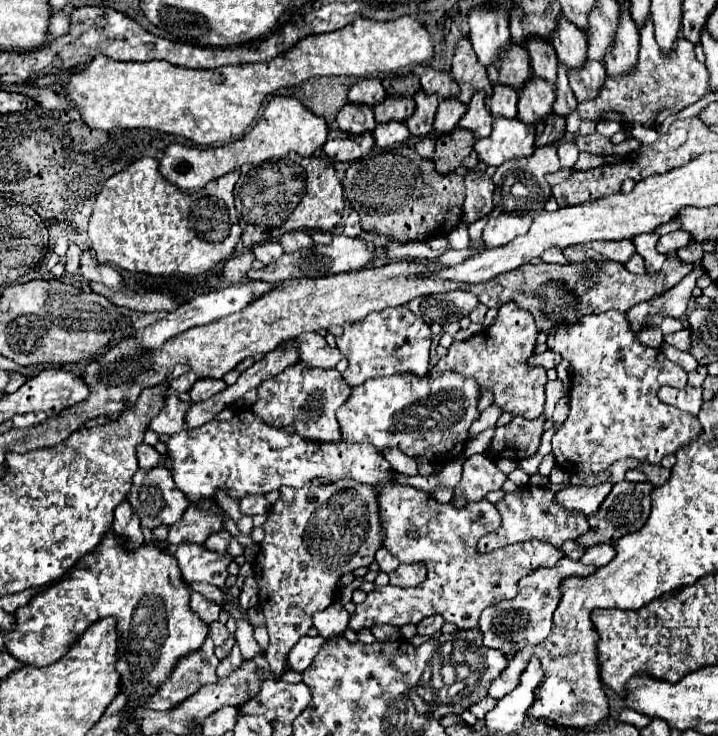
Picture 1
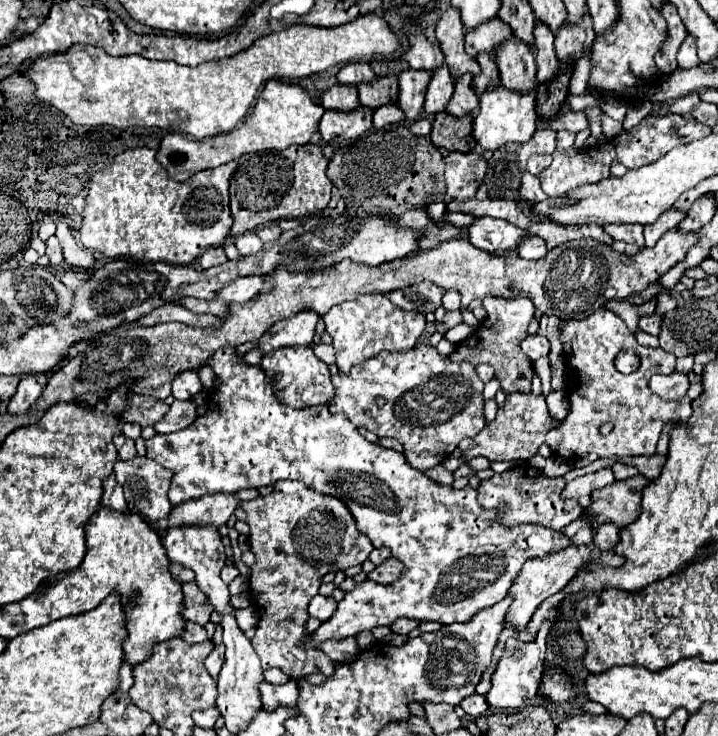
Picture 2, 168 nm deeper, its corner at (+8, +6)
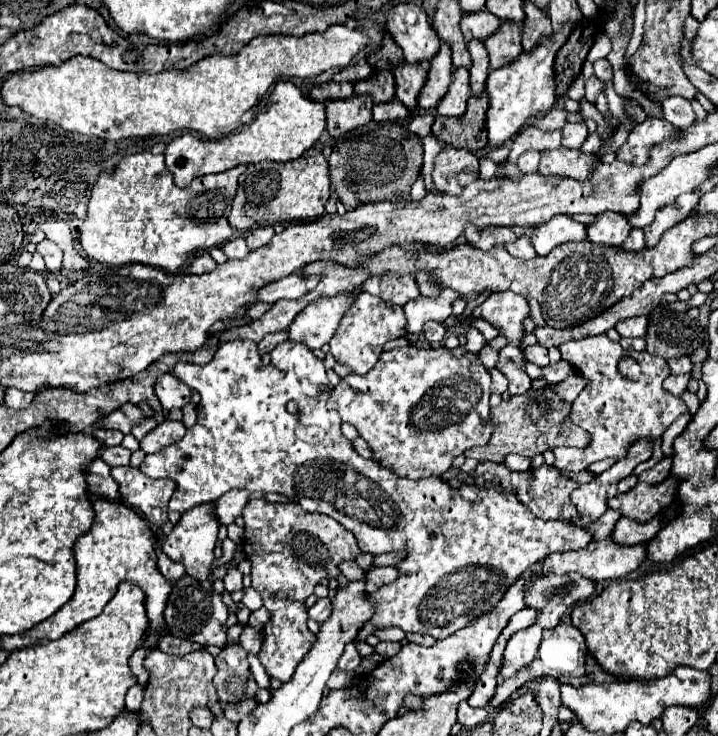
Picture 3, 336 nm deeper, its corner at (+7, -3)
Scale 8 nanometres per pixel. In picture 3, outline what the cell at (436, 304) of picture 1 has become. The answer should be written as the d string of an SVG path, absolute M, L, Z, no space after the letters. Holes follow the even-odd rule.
M383 273L379 277L371 277L371 281L365 281L359 291L381 297L389 305L405 305L407 301L419 297L419 287L415 279L411 275L399 273Z

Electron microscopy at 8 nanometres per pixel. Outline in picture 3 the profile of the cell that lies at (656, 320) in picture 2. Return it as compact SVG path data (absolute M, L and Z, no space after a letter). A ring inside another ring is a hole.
M629 317L615 323L615 329L621 337L645 337L647 331L647 317Z

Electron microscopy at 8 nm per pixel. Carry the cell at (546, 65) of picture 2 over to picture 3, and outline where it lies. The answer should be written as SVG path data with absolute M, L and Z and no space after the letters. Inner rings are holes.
M523 1L523 11L525 11L525 21L521 27L521 43L525 51L531 51L543 35L551 35L551 21L549 15L543 9L535 9L531 1Z

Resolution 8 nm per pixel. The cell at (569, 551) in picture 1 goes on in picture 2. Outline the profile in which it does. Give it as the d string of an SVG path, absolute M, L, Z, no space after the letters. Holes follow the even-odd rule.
M578 518L572 524L568 524L566 528L562 528L564 536L572 542L572 544L590 544L592 542L592 526L586 518Z

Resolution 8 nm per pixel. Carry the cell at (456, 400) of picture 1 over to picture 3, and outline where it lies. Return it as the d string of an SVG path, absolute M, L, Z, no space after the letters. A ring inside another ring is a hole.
M399 347L383 353L377 365L365 375L347 375L335 387L327 401L329 409L335 409L343 421L351 423L357 433L367 441L373 461L391 469L399 477L425 479L445 473L457 455L475 445L487 445L493 433L489 417L489 385L491 375L481 363L473 363L467 355L455 357L445 347Z

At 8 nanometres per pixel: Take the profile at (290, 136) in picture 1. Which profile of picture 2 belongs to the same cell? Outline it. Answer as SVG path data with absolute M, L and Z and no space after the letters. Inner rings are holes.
M268 80L252 114L232 132L218 134L208 140L196 140L184 134L166 134L160 142L156 160L166 168L170 178L180 174L196 174L200 170L218 168L230 160L240 158L242 154L254 154L260 150L284 150L290 144L306 144L312 134L318 132L318 122L324 114L324 108L306 96L306 92L296 84L286 84L280 80Z

